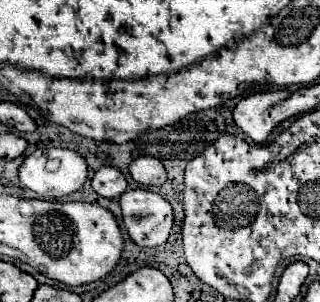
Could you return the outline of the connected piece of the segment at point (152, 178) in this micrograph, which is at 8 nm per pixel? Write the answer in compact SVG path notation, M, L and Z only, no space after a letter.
M137 157L131 165L129 165L129 173L131 177L145 185L145 187L159 187L165 183L167 175L165 175L165 167L161 165L159 159L155 157Z

